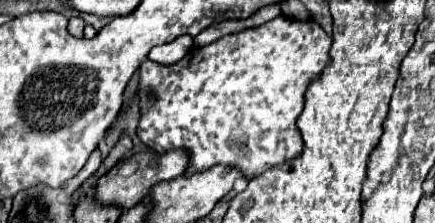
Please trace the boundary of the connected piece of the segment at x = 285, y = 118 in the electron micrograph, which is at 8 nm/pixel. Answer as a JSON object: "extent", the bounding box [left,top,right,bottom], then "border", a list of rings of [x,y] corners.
{"extent":[138,16,332,178],"border":[[[278,16],[260,28],[224,36],[204,48],[192,48],[186,58],[172,66],[144,60],[140,66],[138,138],[160,154],[184,148],[190,154],[186,174],[208,170],[214,164],[228,164],[250,178],[284,164],[288,158],[296,158],[304,146],[296,120],[304,108],[306,88],[330,62],[330,46],[332,38],[314,20],[298,22]]]}

